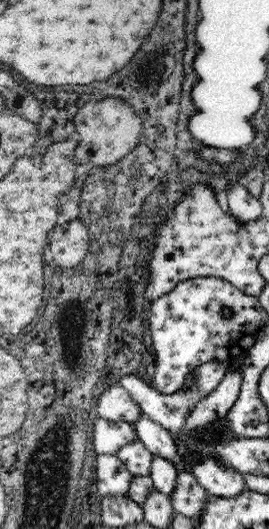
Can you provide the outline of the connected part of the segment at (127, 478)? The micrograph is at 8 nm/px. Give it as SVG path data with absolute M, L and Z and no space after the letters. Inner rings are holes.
M116 455L97 456L97 488L101 496L128 494L132 475Z

